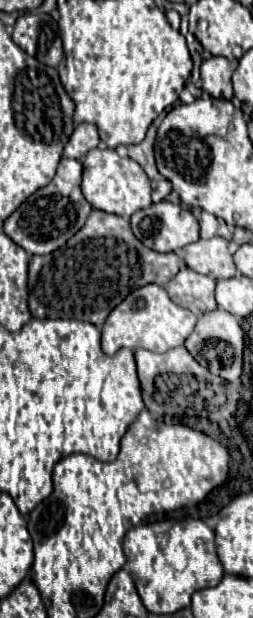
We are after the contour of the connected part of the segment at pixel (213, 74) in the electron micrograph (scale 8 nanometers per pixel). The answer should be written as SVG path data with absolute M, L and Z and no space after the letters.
M212 56L202 62L202 90L208 92L212 98L232 100L232 68L230 62L222 56Z

